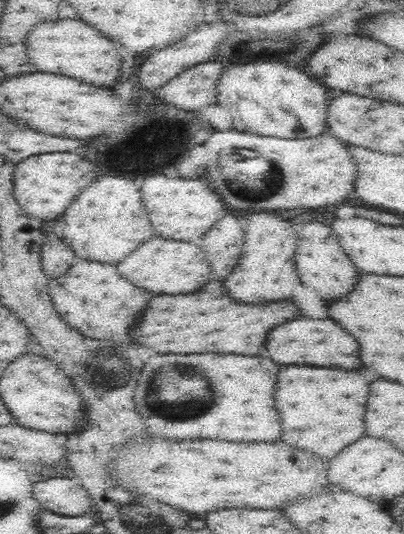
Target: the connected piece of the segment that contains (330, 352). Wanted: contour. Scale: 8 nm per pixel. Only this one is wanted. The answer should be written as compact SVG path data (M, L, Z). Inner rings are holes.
M296 318L290 320L274 332L270 332L270 340L266 344L268 352L274 356L274 360L282 364L304 364L304 366L320 366L320 368L338 368L348 372L358 372L360 366L360 346L358 342L346 334L338 324L334 324L330 318L324 320L312 320L312 318Z

